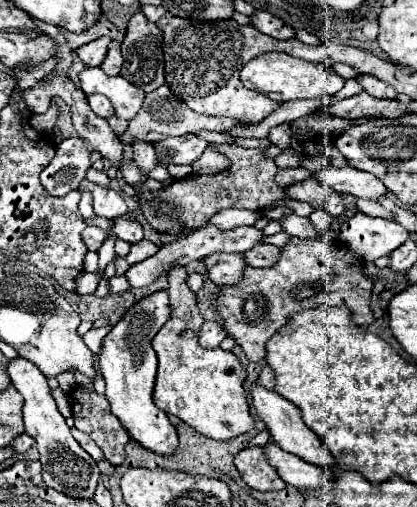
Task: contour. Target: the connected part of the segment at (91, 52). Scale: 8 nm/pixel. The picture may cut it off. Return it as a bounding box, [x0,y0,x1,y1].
[77,37,109,67]

